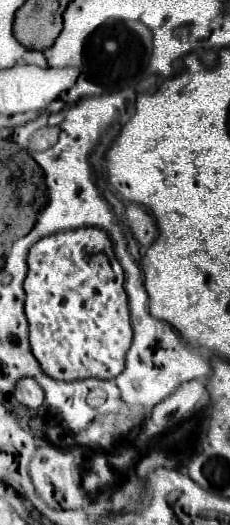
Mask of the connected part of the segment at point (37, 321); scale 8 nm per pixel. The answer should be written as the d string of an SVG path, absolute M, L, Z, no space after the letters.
M79 228L79 230L65 230L65 232L57 232L51 236L41 238L39 242L35 242L29 250L27 256L27 264L29 264L29 274L25 278L25 292L27 292L27 300L25 300L25 314L29 320L29 340L31 340L31 350L33 356L39 360L43 372L55 380L79 380L79 378L101 378L101 380L113 380L121 374L123 370L123 362L125 362L125 354L131 346L131 324L129 324L129 306L127 306L127 292L123 288L123 268L115 258L113 252L113 244L107 236L107 232L103 232L101 228Z

